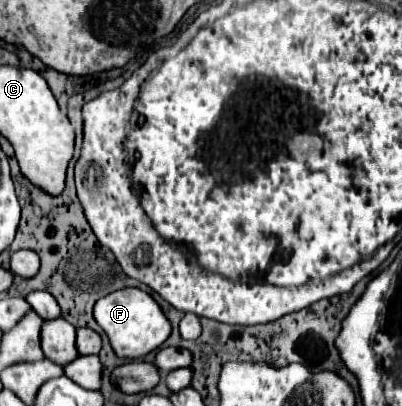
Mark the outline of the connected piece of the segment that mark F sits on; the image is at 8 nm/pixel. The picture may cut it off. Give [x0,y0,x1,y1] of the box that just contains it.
[94,288,170,358]

